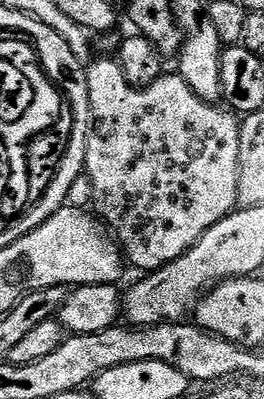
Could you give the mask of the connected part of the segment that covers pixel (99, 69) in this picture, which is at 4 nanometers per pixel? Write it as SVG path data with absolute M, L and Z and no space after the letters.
M92 59L86 65L87 81L89 82L89 106L91 107L91 133L87 139L87 171L86 176L93 182L93 208L104 225L113 233L128 265L131 264L135 268L143 268L144 273L156 272L158 268L165 267L169 262L173 262L177 258L181 258L191 247L197 243L202 236L206 234L213 226L217 226L217 222L221 222L221 218L225 218L231 212L236 211L239 204L239 155L241 154L241 138L239 137L240 121L237 119L236 113L228 110L219 104L210 104L201 98L197 98L197 94L193 94L193 90L189 90L189 86L184 82L178 74L165 74L157 82L153 82L148 88L134 88L125 78L125 74L121 70L118 59L111 60Z

